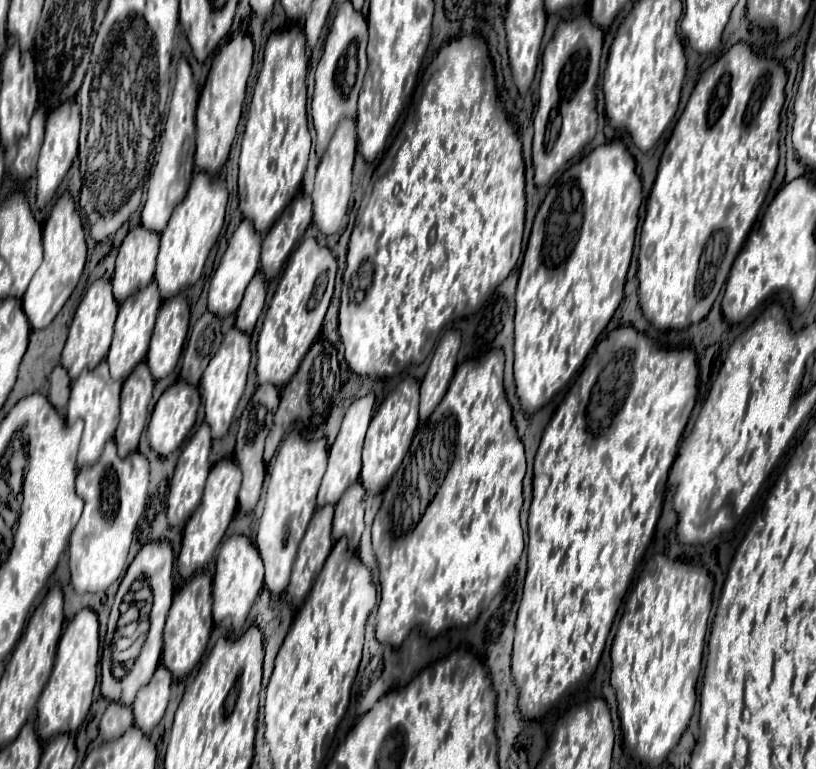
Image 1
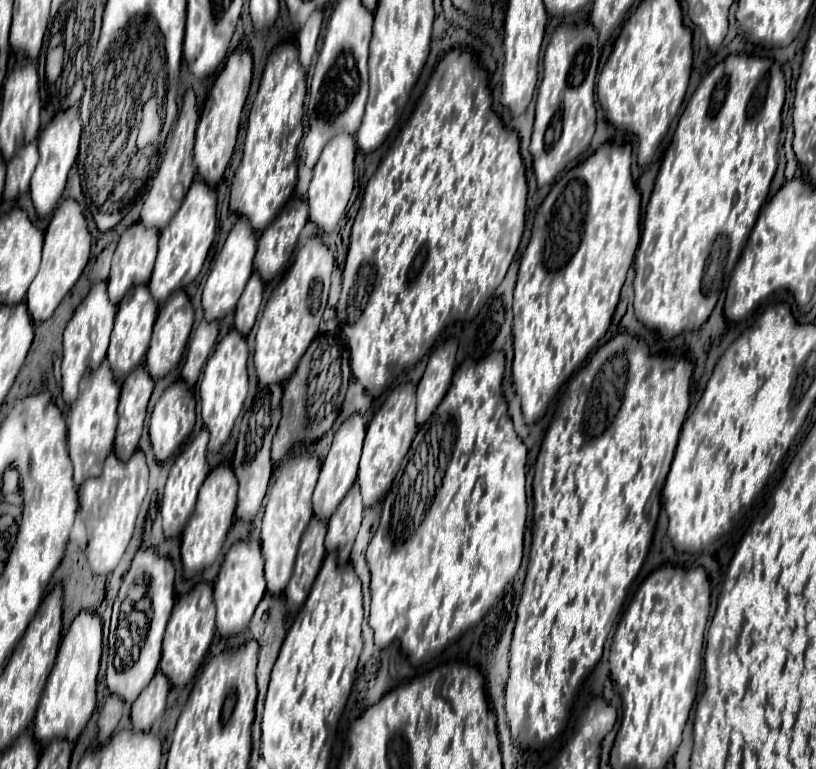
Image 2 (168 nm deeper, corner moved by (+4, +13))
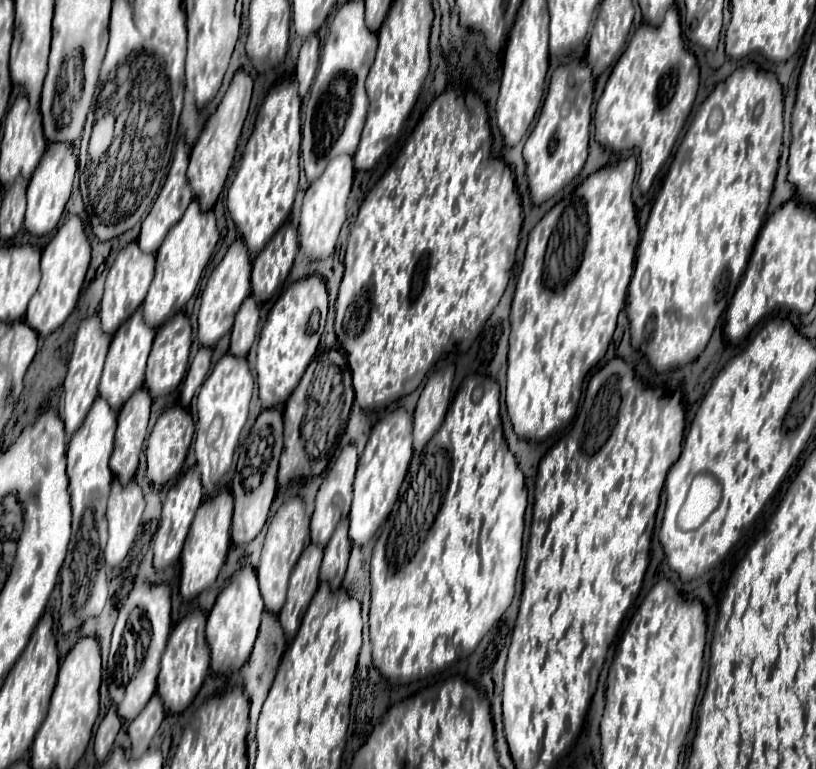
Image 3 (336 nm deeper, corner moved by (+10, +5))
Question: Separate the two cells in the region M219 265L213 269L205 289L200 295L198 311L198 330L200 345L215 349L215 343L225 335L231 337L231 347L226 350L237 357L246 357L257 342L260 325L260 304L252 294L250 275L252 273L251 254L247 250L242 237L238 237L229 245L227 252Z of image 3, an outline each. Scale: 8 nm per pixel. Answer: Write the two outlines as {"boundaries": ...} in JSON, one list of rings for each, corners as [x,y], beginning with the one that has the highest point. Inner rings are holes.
{"boundaries":[[[[238,237],[229,245],[227,252],[221,259],[219,265],[213,269],[205,289],[200,295],[198,311],[198,330],[200,345],[215,349],[215,343],[225,335],[229,335],[232,328],[236,313],[240,309],[245,298],[252,295],[252,287],[250,284],[250,275],[252,273],[251,254],[247,250],[242,237]]],[[[254,295],[245,298],[229,332],[231,347],[226,350],[237,357],[246,357],[254,344],[257,342],[260,325],[259,317],[260,304]]]]}

